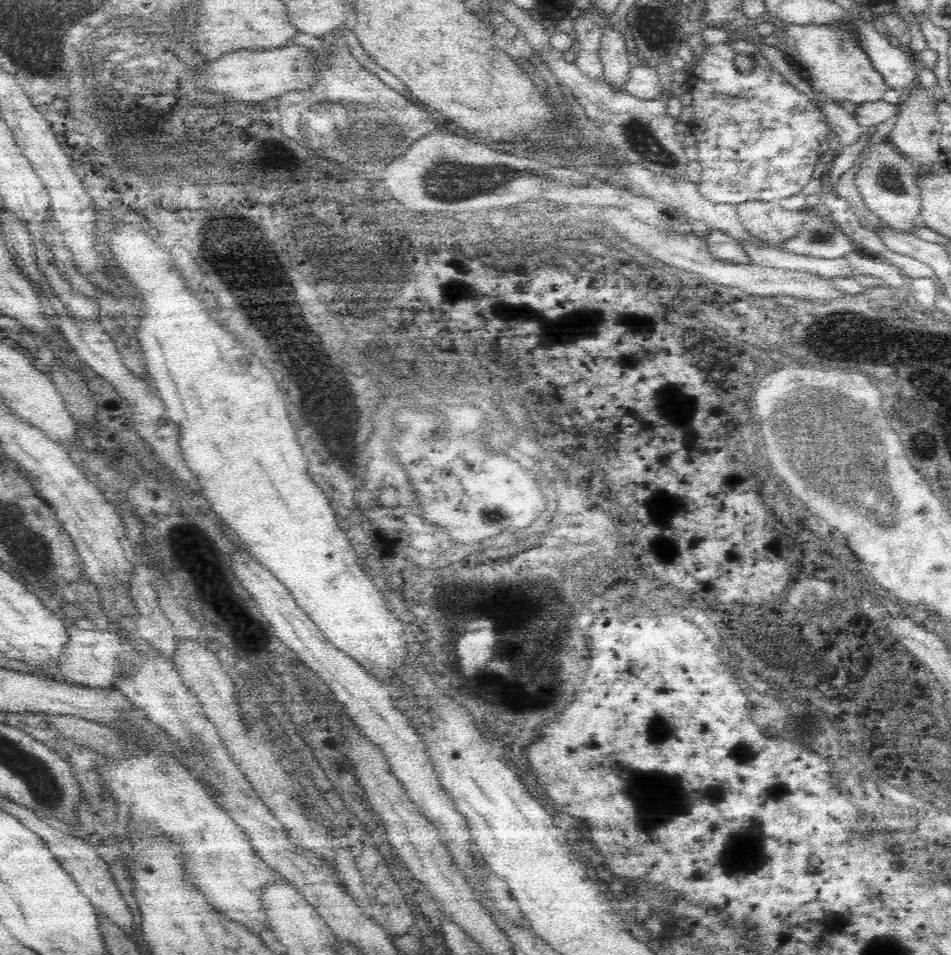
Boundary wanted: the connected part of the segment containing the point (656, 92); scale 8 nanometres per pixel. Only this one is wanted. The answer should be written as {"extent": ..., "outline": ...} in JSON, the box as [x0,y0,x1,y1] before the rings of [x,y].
{"extent":[625,61,662,100],"outline":[[[635,61],[625,91],[640,100],[661,98],[662,85],[658,73],[649,63],[641,64]]]}

